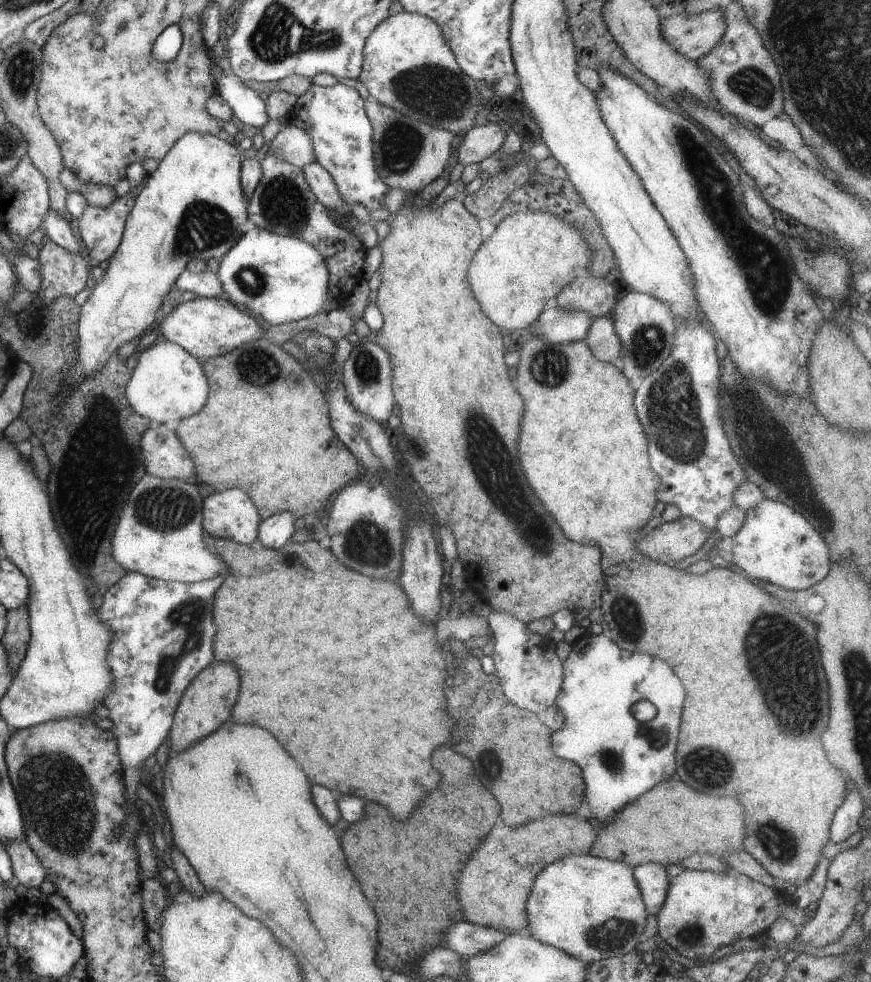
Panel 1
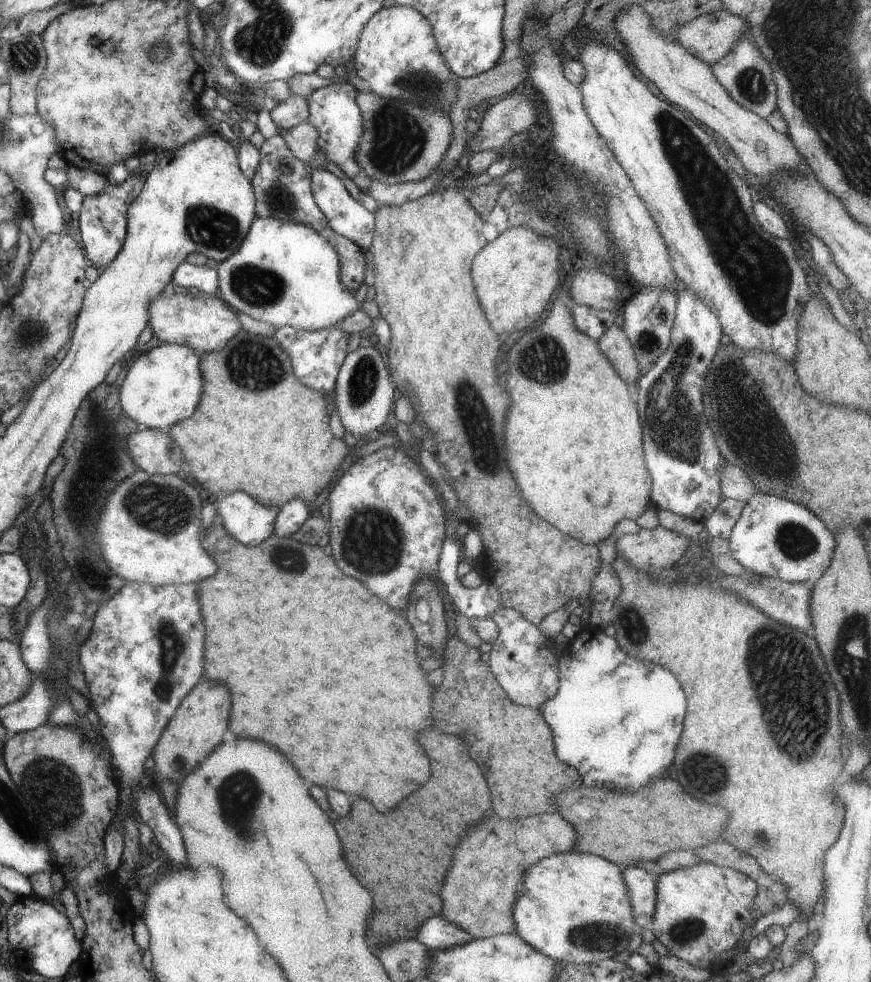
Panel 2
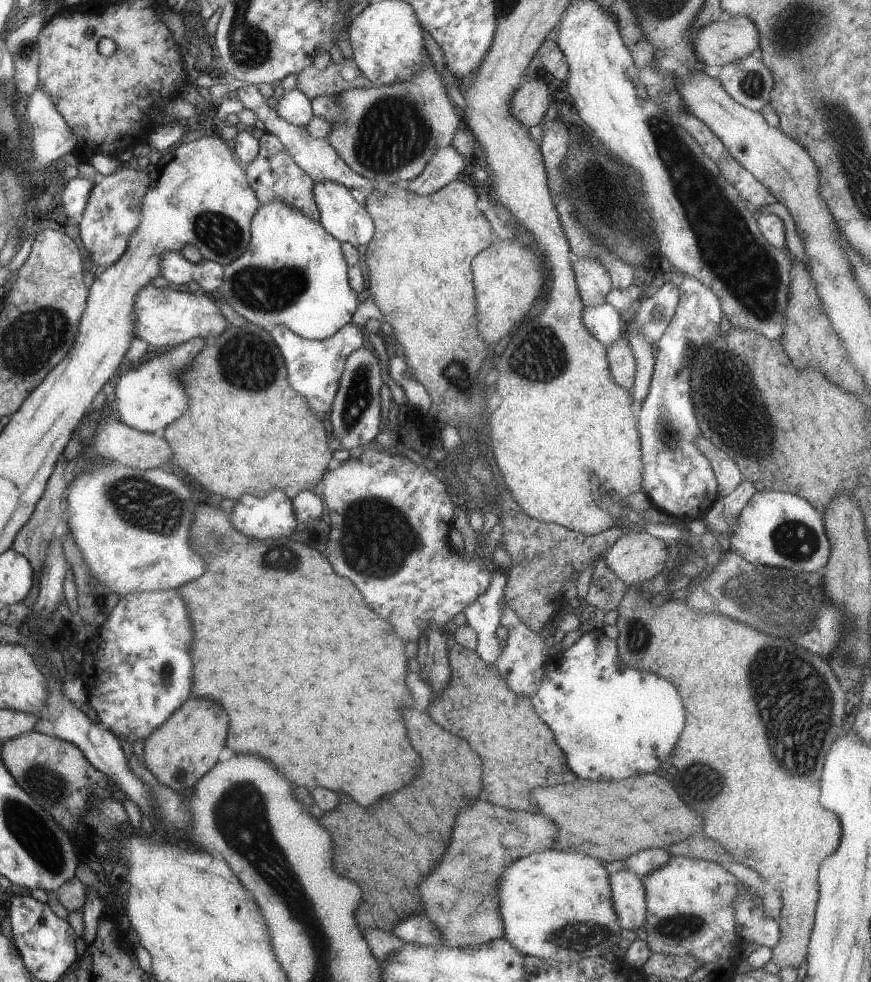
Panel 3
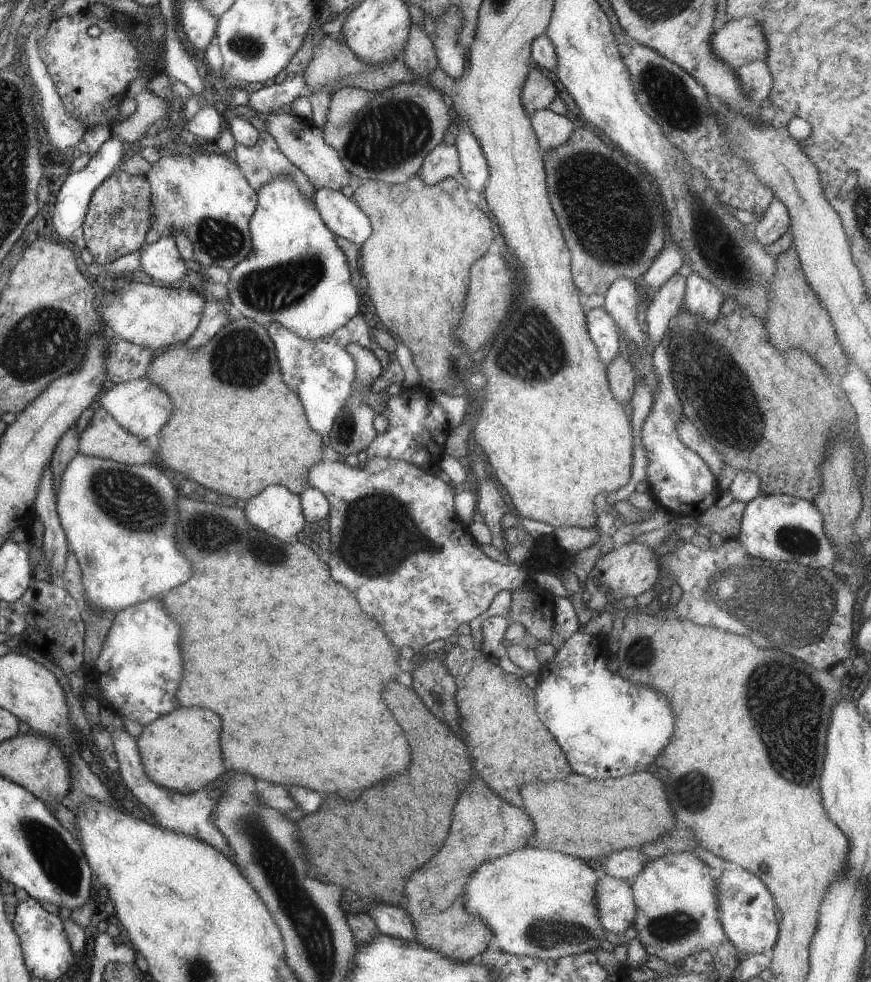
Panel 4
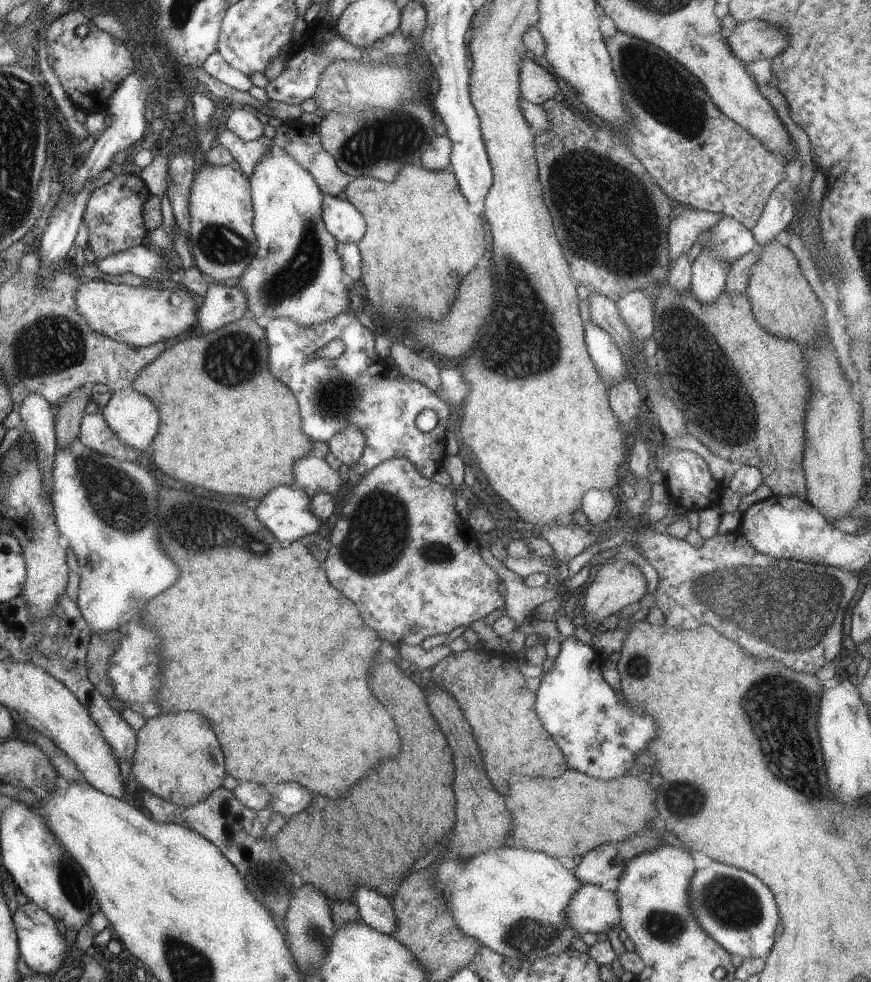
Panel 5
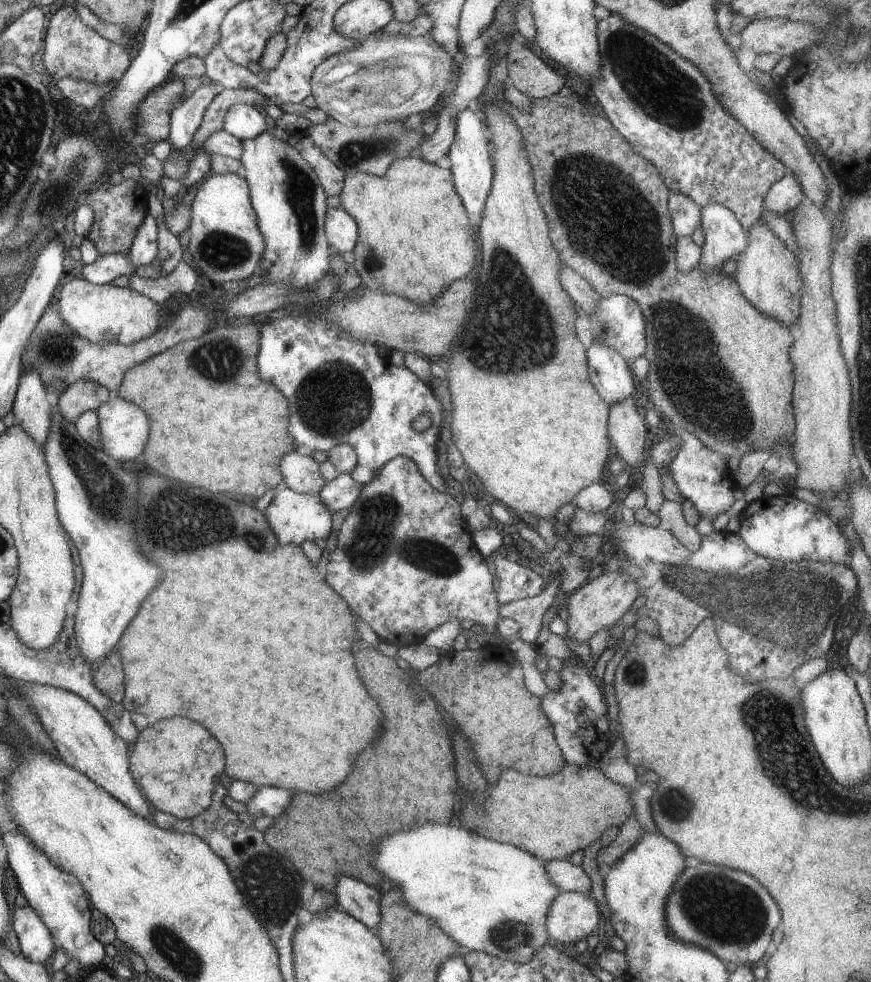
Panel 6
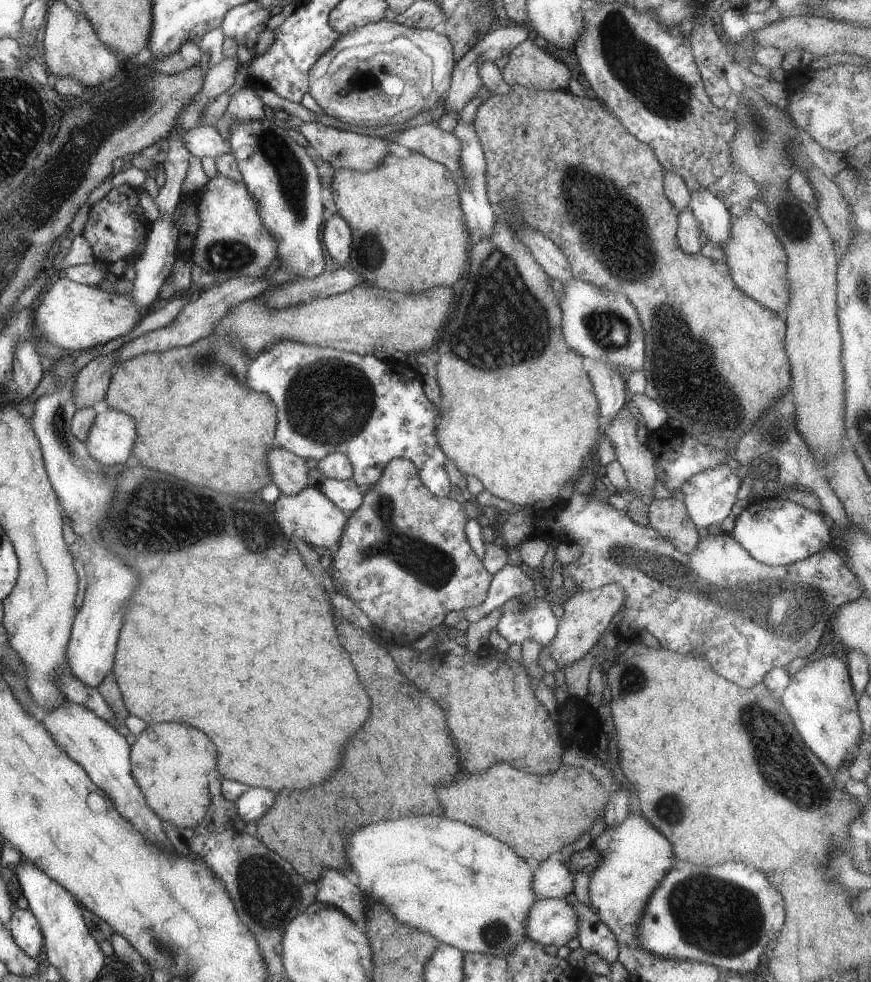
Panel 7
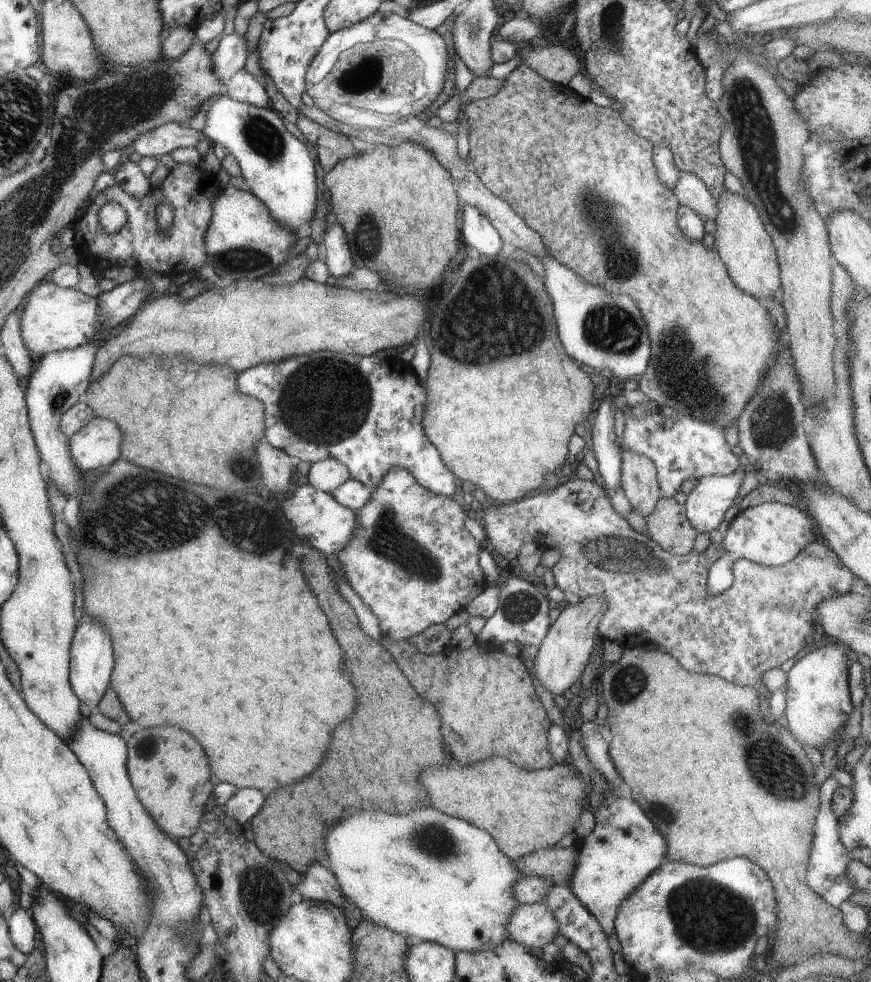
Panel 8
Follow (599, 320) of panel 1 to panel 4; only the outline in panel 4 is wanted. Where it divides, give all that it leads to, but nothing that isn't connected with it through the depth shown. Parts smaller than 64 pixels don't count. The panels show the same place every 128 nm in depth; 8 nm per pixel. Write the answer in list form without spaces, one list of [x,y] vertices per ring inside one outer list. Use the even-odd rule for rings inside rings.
[[[618,354],[607,365],[607,378],[612,396],[625,405],[629,405],[634,396],[635,384],[638,382],[633,362]]]

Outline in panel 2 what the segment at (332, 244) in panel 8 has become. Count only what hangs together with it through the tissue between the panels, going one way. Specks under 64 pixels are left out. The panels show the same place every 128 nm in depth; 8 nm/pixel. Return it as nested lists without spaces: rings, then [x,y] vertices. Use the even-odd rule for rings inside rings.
[[[318,168],[312,172],[311,187],[316,204],[328,220],[329,228],[340,237],[352,240],[366,252],[372,244],[375,231],[375,216],[372,212],[369,212],[364,205],[352,198],[342,179],[324,168]]]

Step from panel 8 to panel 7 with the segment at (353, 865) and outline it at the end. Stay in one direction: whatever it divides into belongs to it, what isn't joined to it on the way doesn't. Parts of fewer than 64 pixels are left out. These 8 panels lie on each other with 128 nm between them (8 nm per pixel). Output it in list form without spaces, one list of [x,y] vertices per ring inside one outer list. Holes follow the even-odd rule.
[[[418,814],[402,815],[400,820],[387,820],[373,822],[354,830],[344,846],[346,852],[346,860],[350,866],[349,876],[352,877],[356,886],[362,890],[362,894],[366,898],[372,898],[376,903],[384,904],[386,908],[394,915],[394,918],[400,924],[408,924],[420,932],[426,932],[433,936],[438,942],[447,944],[448,946],[456,947],[463,953],[478,953],[494,956],[508,956],[510,952],[514,952],[514,948],[528,939],[528,932],[526,932],[526,920],[528,920],[528,912],[530,908],[540,900],[540,896],[536,896],[534,892],[534,871],[526,863],[524,858],[520,858],[508,844],[504,844],[501,840],[490,836],[490,834],[482,832],[479,828],[474,828],[469,824],[463,822],[453,821],[449,818],[440,816],[418,816]]]

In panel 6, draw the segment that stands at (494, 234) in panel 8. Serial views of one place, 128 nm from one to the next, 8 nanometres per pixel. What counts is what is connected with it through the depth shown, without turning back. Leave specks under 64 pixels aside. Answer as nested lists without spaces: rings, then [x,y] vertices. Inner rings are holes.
[[[471,106],[460,110],[456,116],[455,135],[448,151],[450,170],[454,177],[455,189],[470,216],[483,214],[484,206],[492,188],[494,178],[494,163],[492,160],[491,145],[488,135],[479,114]]]

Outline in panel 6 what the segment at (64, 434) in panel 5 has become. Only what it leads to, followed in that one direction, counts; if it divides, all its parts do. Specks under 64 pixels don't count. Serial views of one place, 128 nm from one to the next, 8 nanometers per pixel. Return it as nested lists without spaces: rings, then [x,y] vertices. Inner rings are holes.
[[[78,380],[70,384],[66,390],[55,399],[62,420],[68,420],[75,424],[76,420],[87,410],[100,408],[101,404],[108,402],[112,392],[103,384],[93,383],[87,380]]]

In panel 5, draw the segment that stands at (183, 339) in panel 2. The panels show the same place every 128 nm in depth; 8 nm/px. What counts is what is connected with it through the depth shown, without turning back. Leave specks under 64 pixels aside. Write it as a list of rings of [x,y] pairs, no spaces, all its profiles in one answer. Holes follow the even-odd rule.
[[[83,279],[76,292],[76,307],[91,330],[116,342],[147,347],[159,342],[173,343],[192,333],[197,304],[192,293],[182,286],[165,284],[162,288],[147,283],[139,287],[112,284],[101,279]]]

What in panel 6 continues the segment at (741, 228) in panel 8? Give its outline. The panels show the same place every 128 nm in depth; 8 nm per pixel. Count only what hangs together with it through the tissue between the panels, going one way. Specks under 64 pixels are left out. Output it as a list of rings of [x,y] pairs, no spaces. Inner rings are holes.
[[[765,224],[752,225],[748,229],[748,246],[735,259],[738,263],[735,279],[742,294],[745,294],[746,300],[758,308],[762,314],[778,320],[780,324],[785,324],[787,327],[798,324],[798,318],[800,318],[800,288],[802,288],[800,262],[795,254],[786,247],[784,242],[780,241],[776,233]]]

